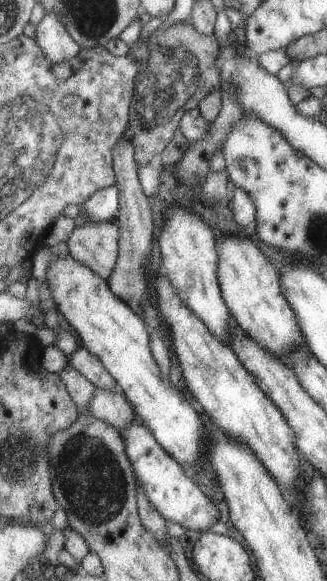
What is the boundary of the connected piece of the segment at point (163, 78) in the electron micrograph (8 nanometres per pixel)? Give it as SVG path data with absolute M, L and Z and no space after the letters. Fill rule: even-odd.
M185 20L153 31L147 43L137 40L130 45L131 57L141 65L130 112L127 134L133 141L136 165L157 164L160 153L171 148L175 132L182 127L183 115L199 108L199 103L216 88L221 88L221 69L217 66L220 46L215 35L203 35Z

